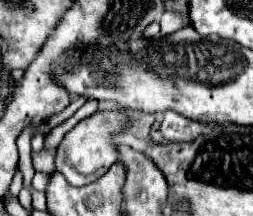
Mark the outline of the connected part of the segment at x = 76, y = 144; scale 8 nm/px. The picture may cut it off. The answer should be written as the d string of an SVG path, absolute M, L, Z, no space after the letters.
M124 109L120 111L96 111L92 117L82 119L74 129L70 129L62 143L58 145L58 155L56 155L56 171L60 171L66 181L74 187L82 187L88 183L94 183L100 179L116 161L116 145L114 137L122 133L130 123L130 117Z

